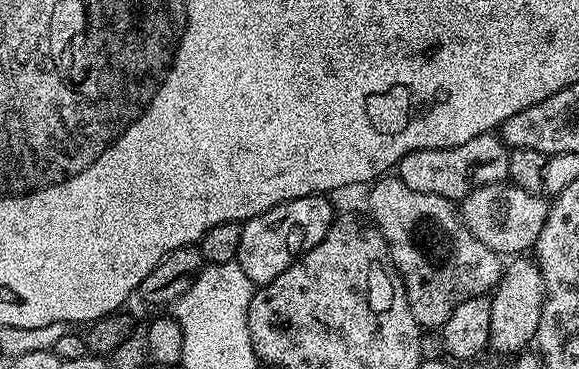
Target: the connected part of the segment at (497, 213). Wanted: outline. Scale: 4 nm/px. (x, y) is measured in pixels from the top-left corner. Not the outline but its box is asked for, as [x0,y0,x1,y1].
[460,182,550,258]

